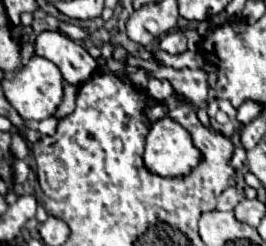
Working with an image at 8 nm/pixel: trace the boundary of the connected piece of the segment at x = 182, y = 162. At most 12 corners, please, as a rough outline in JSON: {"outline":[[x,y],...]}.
{"outline":[[164,116],[146,136],[144,166],[184,178],[202,162],[190,132]]}

